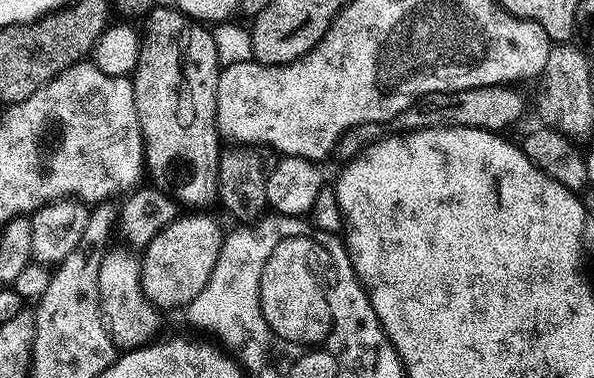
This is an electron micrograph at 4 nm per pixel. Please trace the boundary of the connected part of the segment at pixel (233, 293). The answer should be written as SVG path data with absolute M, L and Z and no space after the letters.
M264 215L259 219L241 224L240 229L236 229L231 234L225 236L218 263L214 263L214 271L210 271L210 279L202 291L186 306L188 321L196 329L201 329L204 333L209 333L225 350L232 345L238 345L240 335L236 335L232 329L228 331L228 325L264 325L262 321L254 321L254 317L246 317L240 307L238 307L238 297L240 297L240 285L248 281L248 285L254 287L254 281L258 279L262 263L270 261L270 249L276 243L284 243L288 235L300 233L300 231L315 231L317 226L311 220L304 217L281 217L279 215Z

